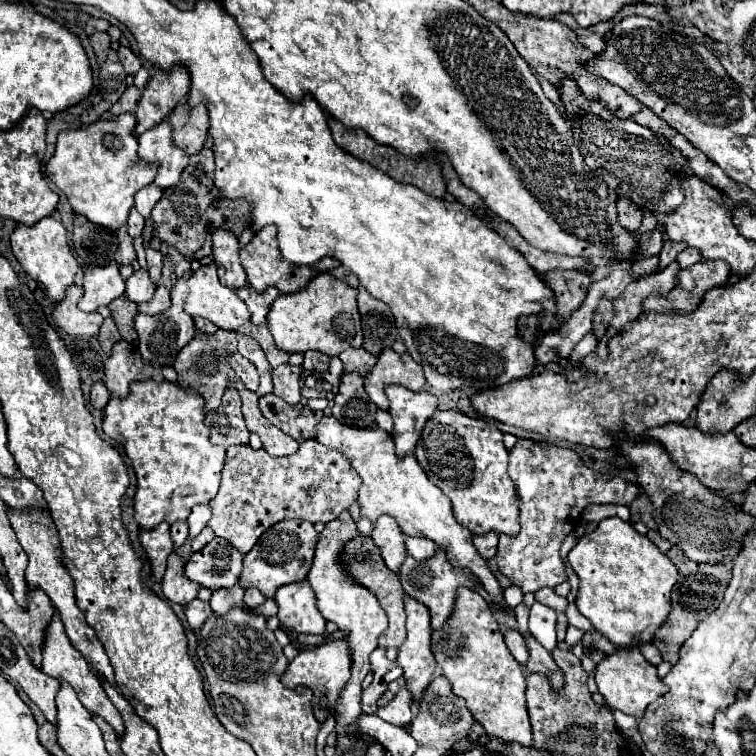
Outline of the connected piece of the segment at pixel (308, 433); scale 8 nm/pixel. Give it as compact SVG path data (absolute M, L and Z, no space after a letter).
M265 394L259 402L259 408L273 426L283 430L297 442L315 438L317 422L323 418L321 410L311 410L303 404L291 406L281 398L277 398L275 394Z

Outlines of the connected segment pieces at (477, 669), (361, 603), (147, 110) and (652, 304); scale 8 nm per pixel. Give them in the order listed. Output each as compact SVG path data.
M457 590L449 620L431 634L431 650L443 676L451 682L453 694L465 698L475 722L479 722L489 736L529 746L533 738L529 714L525 710L523 668L509 654L493 612L475 590Z
M343 510L333 522L329 522L325 526L325 530L319 534L317 540L317 548L315 548L315 558L313 558L313 566L307 574L309 584L313 586L315 594L317 594L317 608L323 614L323 618L327 622L335 622L343 632L347 632L349 644L351 644L351 652L353 652L353 668L351 668L351 678L347 680L347 684L341 688L341 694L337 698L337 746L341 750L351 750L353 742L357 740L357 736L347 736L345 728L357 720L357 716L361 716L361 682L363 678L369 674L369 654L377 648L377 638L379 634L383 634L385 626L387 626L387 616L385 610L381 608L381 604L377 602L377 598L365 588L361 586L341 564L339 556L345 548L345 544L349 540L353 540L357 536L357 528L355 528L355 520L349 516L347 510Z
M177 64L169 72L157 70L147 82L141 100L137 102L135 134L139 136L163 122L173 112L173 108L187 96L189 86L191 78L185 66Z
M703 260L697 266L679 270L677 286L665 298L659 294L649 296L643 302L643 310L653 310L661 314L685 314L701 302L701 296L707 290L711 290L713 286L725 286L729 276L731 268L725 260Z

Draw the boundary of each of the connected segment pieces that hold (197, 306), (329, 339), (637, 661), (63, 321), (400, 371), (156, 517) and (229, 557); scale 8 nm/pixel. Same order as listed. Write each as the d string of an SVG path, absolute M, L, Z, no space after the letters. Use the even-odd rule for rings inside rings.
M213 264L201 266L197 272L193 272L191 278L187 280L187 290L189 290L189 294L185 300L185 312L189 316L201 316L223 330L239 330L251 318L247 306L237 298L235 290L221 286L221 282L217 278L217 266L213 266Z
M323 272L317 274L303 290L293 294L281 294L269 308L267 328L273 334L273 340L279 350L285 352L307 352L319 350L327 356L339 356L341 350L361 348L363 332L357 310L357 292L337 280L335 276Z
M637 646L629 650L619 650L607 656L605 660L601 660L601 664L597 664L597 670L595 670L595 684L599 694L605 698L605 702L609 702L611 708L621 710L623 714L629 714L635 718L641 718L645 714L645 708L655 698L669 692L669 688L657 676L657 668L645 660L645 656L639 652Z
M71 286L67 290L67 298L57 304L53 312L55 324L65 330L71 336L95 336L103 324L103 316L99 312L81 312L77 308L77 302L83 296L81 286Z
M391 348L381 350L377 364L369 372L369 376L365 376L365 390L381 410L389 408L383 390L387 384L399 384L409 390L421 390L425 386L421 364L417 364L407 352L397 354Z
M167 380L155 382L133 382L131 392L127 398L111 398L105 406L103 418L103 432L117 442L123 442L123 448L133 464L137 474L137 492L135 492L135 520L137 524L147 530L157 526L159 522L167 520L169 524L177 520L187 520L191 508L197 504L207 504L219 492L221 470L225 464L225 448L213 446L209 440L209 428L203 422L205 408L203 396L181 388L179 384L171 384Z
M213 538L203 550L191 554L185 574L211 590L235 586L241 576L243 554L235 550L229 542L221 538Z

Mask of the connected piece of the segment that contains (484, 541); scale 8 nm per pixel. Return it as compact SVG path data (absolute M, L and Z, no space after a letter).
M489 532L489 534L483 534L483 536L475 536L475 548L479 550L479 554L489 560L495 556L497 552L497 542L499 542L499 536Z

